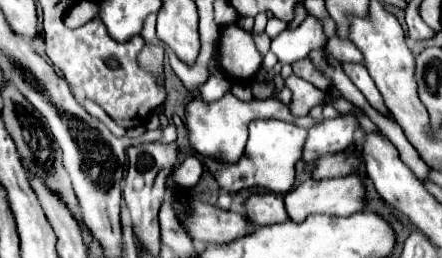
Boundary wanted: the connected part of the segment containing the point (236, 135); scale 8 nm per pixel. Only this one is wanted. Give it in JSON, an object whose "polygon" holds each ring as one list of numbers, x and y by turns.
{"polygon":[[231,89,223,95,219,101,203,103,201,99,193,99,185,105,185,127,189,131,189,143,195,151,201,155,215,155,225,161,235,161,239,155,243,155,243,147,247,143,247,125,251,119,283,119,299,127,311,127,313,119,309,117,297,117,293,115,281,101,275,99,253,99,253,101,241,101,237,99]]}

